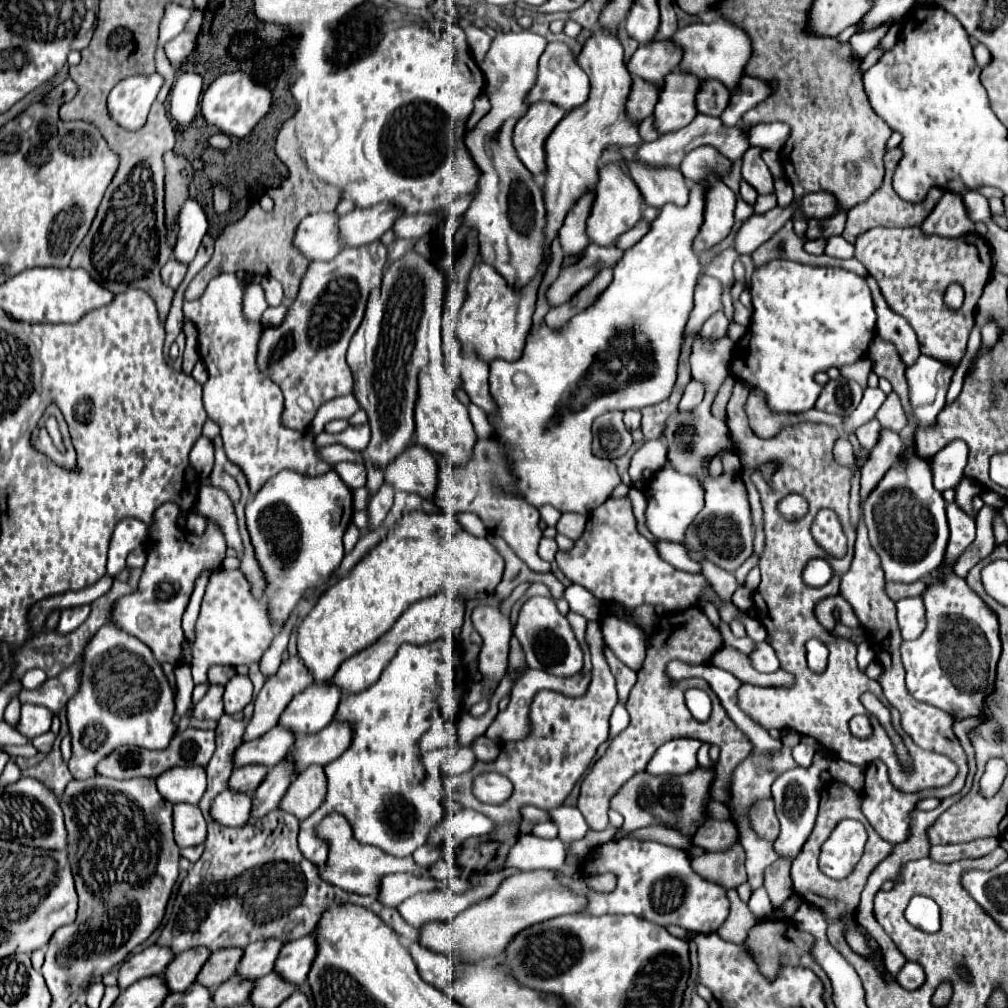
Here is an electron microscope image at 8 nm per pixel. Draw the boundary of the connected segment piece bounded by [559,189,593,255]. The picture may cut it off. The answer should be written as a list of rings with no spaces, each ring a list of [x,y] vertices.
[[[589,189],[575,207],[567,213],[563,227],[559,229],[559,243],[565,255],[579,255],[589,245],[589,237],[585,233],[585,219],[589,215],[593,201],[593,189]]]

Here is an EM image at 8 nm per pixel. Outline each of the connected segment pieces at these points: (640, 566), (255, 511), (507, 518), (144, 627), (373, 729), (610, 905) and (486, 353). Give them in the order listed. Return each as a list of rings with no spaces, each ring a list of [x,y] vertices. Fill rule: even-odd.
[[[627,497],[607,499],[601,507],[589,513],[585,531],[575,541],[575,547],[567,553],[557,551],[555,561],[571,583],[583,585],[599,601],[613,601],[627,609],[639,605],[653,605],[653,607],[661,605],[669,611],[683,611],[695,605],[701,597],[707,597],[717,607],[723,621],[731,623],[739,619],[753,641],[765,641],[767,637],[765,627],[757,619],[751,619],[731,601],[723,601],[701,573],[687,573],[663,561],[655,551],[653,543],[637,531],[637,521],[633,517],[631,503]]]
[[[281,471],[271,477],[261,491],[245,507],[247,531],[251,545],[255,549],[255,559],[263,571],[267,587],[263,599],[267,601],[267,613],[273,623],[273,629],[281,629],[285,621],[293,615],[297,603],[303,599],[307,589],[315,589],[319,583],[327,581],[333,569],[343,559],[343,533],[353,517],[353,499],[351,489],[341,481],[335,471],[319,477],[299,475],[295,471]]]
[[[493,437],[477,439],[471,457],[459,467],[453,467],[445,455],[439,457],[439,481],[433,503],[449,515],[457,515],[463,511],[479,515],[485,527],[491,533],[503,537],[515,551],[515,555],[521,557],[533,571],[551,571],[551,565],[537,555],[537,545],[541,539],[539,511],[529,503],[513,497],[511,489],[511,475],[503,471],[503,455],[499,455],[499,443],[495,443]]]
[[[163,503],[155,509],[153,523],[149,527],[149,549],[147,549],[147,563],[143,567],[139,589],[131,595],[123,595],[117,599],[115,609],[111,613],[111,621],[123,629],[125,633],[143,641],[155,655],[159,663],[181,663],[183,653],[183,629],[181,629],[181,615],[189,603],[189,595],[193,591],[195,577],[203,569],[217,569],[225,557],[225,539],[221,531],[209,523],[203,537],[197,537],[189,531],[179,531],[177,517],[179,517],[177,503]]]
[[[405,643],[399,647],[397,655],[391,659],[389,667],[381,673],[377,683],[373,683],[369,689],[357,695],[349,695],[349,699],[339,701],[333,721],[349,723],[353,739],[339,759],[325,765],[325,775],[327,775],[325,803],[311,817],[301,821],[299,849],[311,863],[323,865],[327,861],[329,845],[317,835],[317,825],[331,813],[339,813],[349,821],[353,829],[353,837],[359,843],[375,845],[395,857],[411,855],[417,847],[421,847],[427,841],[427,831],[431,831],[431,827],[439,823],[439,819],[443,819],[445,807],[441,805],[441,801],[445,797],[445,791],[435,785],[421,785],[427,779],[427,773],[425,767],[419,763],[417,745],[415,745],[417,739],[429,729],[429,721],[441,715],[439,697],[443,685],[439,685],[439,671],[437,671],[439,661],[441,661],[441,651],[437,643],[427,643],[427,645]]]
[[[623,837],[617,841],[601,843],[583,863],[579,877],[573,879],[563,871],[557,871],[555,875],[575,895],[583,895],[587,899],[587,905],[581,911],[583,915],[637,915],[649,923],[657,923],[661,927],[679,925],[691,933],[715,933],[729,915],[729,899],[725,895],[725,889],[701,879],[691,869],[691,859],[685,851],[655,841],[637,841]],[[603,873],[617,875],[617,887],[609,893],[599,893],[585,883],[589,877]]]
[[[485,261],[475,263],[469,279],[469,297],[459,313],[459,341],[465,349],[473,349],[479,353],[483,361],[489,363],[489,359],[507,359],[515,361],[519,359],[523,351],[525,337],[531,329],[531,317],[535,311],[537,291],[541,287],[543,277],[539,273],[533,277],[527,287],[511,287],[503,275],[495,267],[489,267]]]

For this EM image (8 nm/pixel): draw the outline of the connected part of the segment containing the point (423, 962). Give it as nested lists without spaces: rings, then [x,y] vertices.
[[[411,943],[409,951],[417,963],[417,969],[421,977],[431,983],[437,989],[447,989],[451,983],[451,963],[447,955],[439,955],[433,951],[427,951],[425,947]]]

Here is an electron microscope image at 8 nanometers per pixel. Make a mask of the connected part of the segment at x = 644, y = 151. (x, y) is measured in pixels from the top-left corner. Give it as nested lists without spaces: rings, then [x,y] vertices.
[[[699,113],[689,125],[685,125],[683,129],[679,131],[671,131],[671,133],[665,133],[661,135],[657,141],[653,143],[643,143],[637,153],[635,153],[635,161],[647,165],[647,167],[679,167],[679,163],[683,161],[683,157],[693,151],[695,147],[701,147],[701,145],[711,145],[715,147],[721,155],[725,155],[727,159],[731,161],[737,161],[743,151],[749,147],[747,143],[747,137],[749,133],[745,131],[743,125],[737,125],[737,127],[727,127],[723,125],[723,121],[719,117],[709,117],[709,115],[703,115]]]

